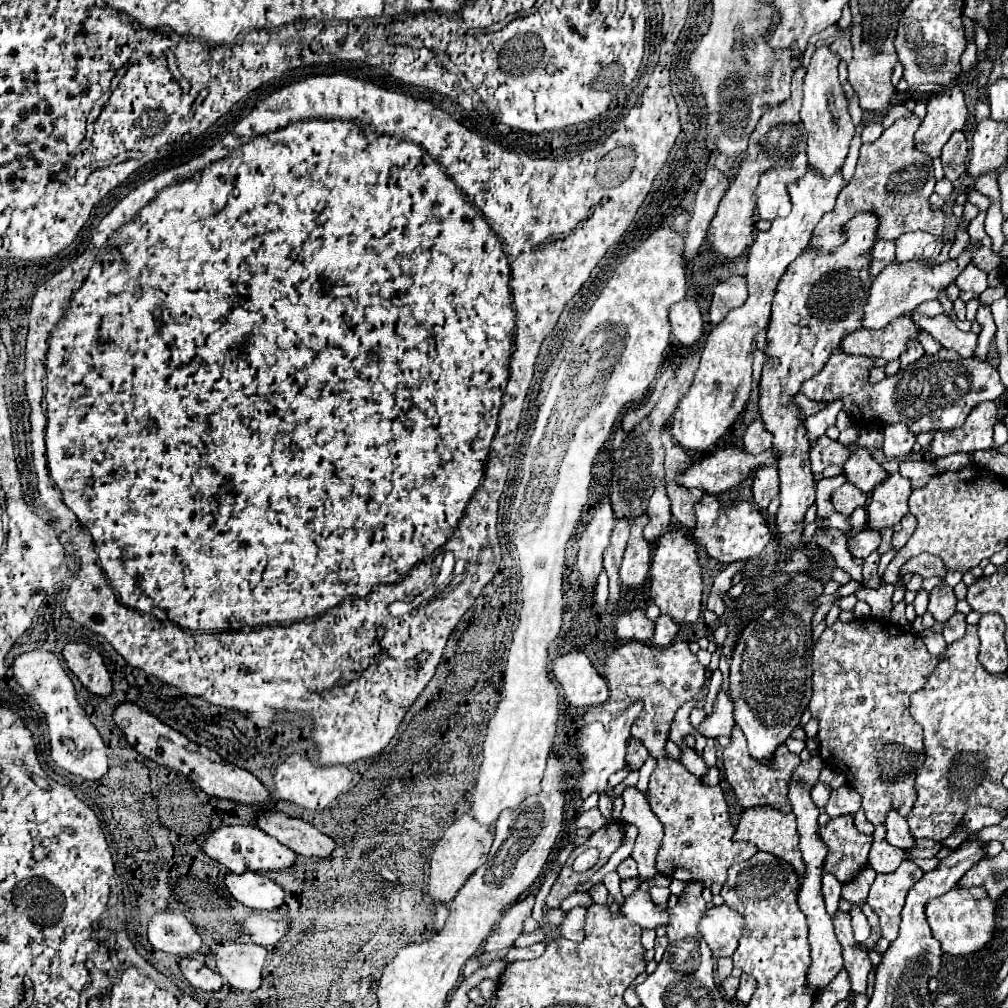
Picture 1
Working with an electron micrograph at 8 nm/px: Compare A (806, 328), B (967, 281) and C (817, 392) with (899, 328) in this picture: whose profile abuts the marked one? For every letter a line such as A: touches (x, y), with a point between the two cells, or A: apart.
A: touches (845, 335)
B: apart
C: touches (854, 355)

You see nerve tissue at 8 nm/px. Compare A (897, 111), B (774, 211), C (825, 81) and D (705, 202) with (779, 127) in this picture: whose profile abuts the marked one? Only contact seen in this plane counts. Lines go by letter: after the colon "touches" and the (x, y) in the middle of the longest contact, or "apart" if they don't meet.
A: apart
B: touches (780, 164)
C: touches (806, 134)
D: touches (716, 211)

